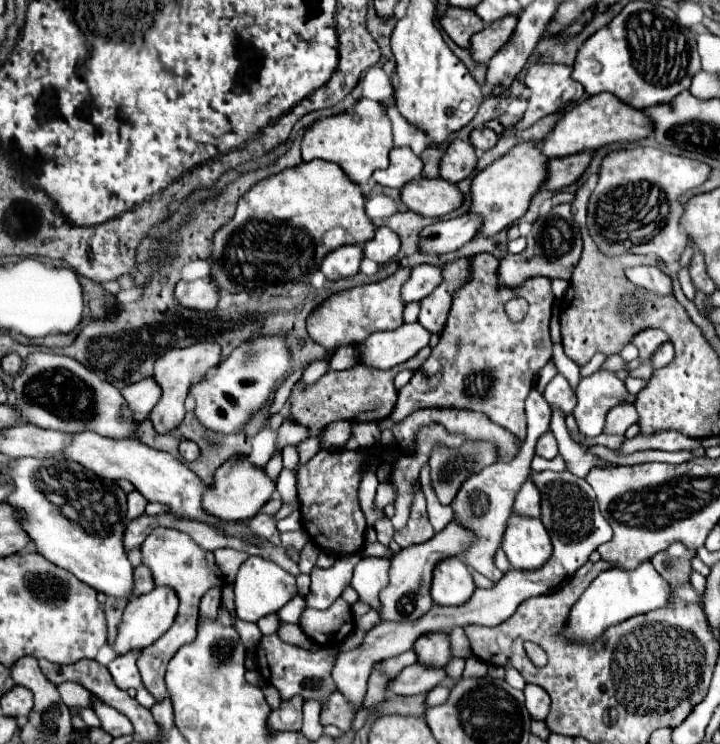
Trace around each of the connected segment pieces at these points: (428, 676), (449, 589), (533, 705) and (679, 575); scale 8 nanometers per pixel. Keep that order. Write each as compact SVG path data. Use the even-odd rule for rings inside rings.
M414 663L410 667L406 667L396 679L388 681L386 691L394 693L394 695L416 695L416 693L428 693L430 689L434 689L442 677L444 677L444 669L436 669L436 667L422 667L420 663Z
M450 557L436 565L432 579L432 599L436 605L462 605L470 599L474 589L472 575L460 557Z
M526 685L524 697L526 697L526 709L530 711L530 715L534 719L546 719L548 709L550 709L548 693L538 685Z
M674 543L666 551L660 551L658 555L654 555L650 561L664 579L670 579L672 583L684 583L690 579L692 557L694 553L682 547L682 543Z

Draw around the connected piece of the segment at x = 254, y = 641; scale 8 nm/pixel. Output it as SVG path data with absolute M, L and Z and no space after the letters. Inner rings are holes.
M238 617L234 619L234 629L238 631L240 641L244 643L244 647L246 647L246 649L256 647L256 645L258 645L258 641L260 641L260 637L262 637L262 633L260 633L258 625L248 623L248 621L242 621L242 619L238 619Z

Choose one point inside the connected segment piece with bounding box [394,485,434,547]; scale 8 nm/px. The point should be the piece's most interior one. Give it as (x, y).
(418, 530)

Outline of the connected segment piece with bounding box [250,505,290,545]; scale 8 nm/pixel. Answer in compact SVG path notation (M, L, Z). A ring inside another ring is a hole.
M282 505L282 509L276 515L266 515L266 513L258 513L250 519L250 529L258 531L258 535L262 535L264 539L268 539L270 543L278 545L280 543L280 531L278 531L278 521L284 519L290 513L288 505Z

